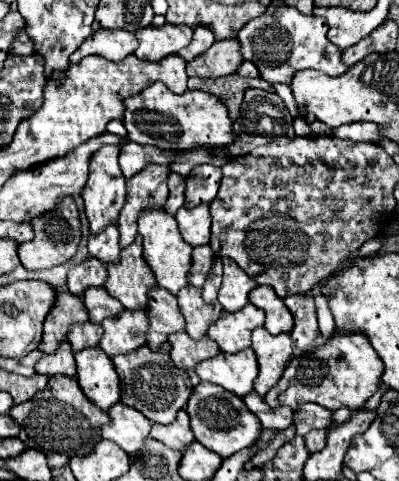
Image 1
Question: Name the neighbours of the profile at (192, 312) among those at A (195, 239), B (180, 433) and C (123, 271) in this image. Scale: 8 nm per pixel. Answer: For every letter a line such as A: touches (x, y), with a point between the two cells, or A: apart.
A: apart
B: apart
C: apart

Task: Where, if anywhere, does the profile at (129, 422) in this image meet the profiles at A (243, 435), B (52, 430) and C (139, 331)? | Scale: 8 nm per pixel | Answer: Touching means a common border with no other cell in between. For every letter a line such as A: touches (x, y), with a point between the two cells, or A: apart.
A: apart
B: touches (104, 423)
C: apart

